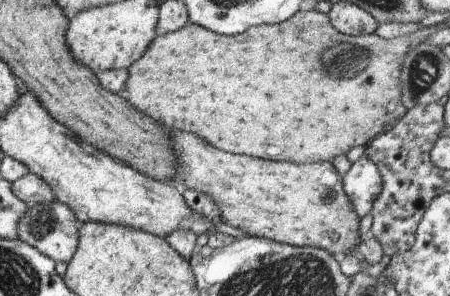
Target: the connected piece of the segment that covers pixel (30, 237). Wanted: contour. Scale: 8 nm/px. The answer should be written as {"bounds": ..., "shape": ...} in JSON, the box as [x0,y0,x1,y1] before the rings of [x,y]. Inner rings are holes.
{"bounds":[18,202,79,264],"shape":[[[32,202],[28,204],[28,210],[20,216],[18,224],[18,239],[24,241],[30,246],[34,246],[38,252],[49,256],[55,262],[66,262],[68,264],[74,254],[79,243],[79,227],[78,218],[74,216],[74,212],[66,206],[66,204],[56,202]]]}

